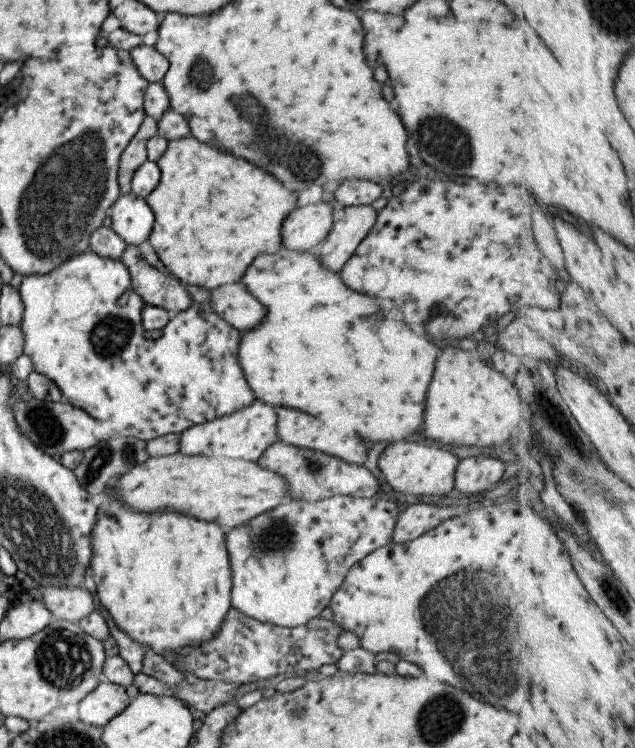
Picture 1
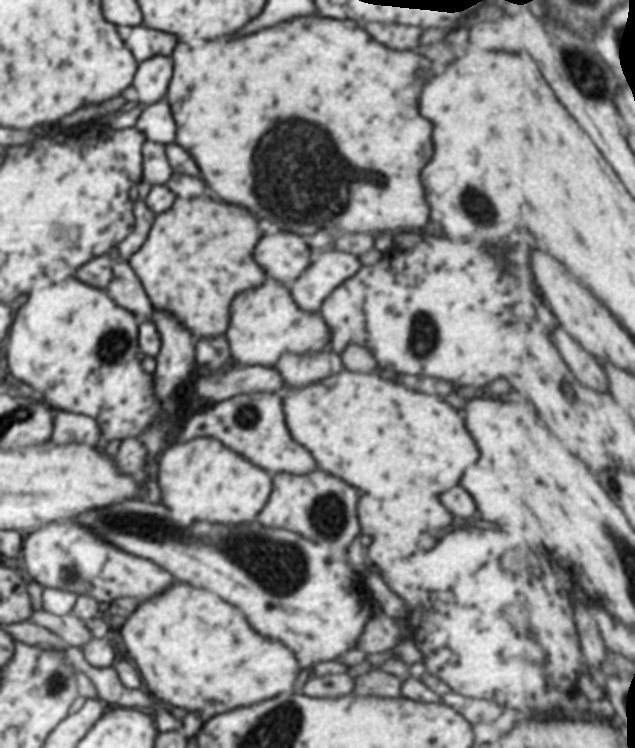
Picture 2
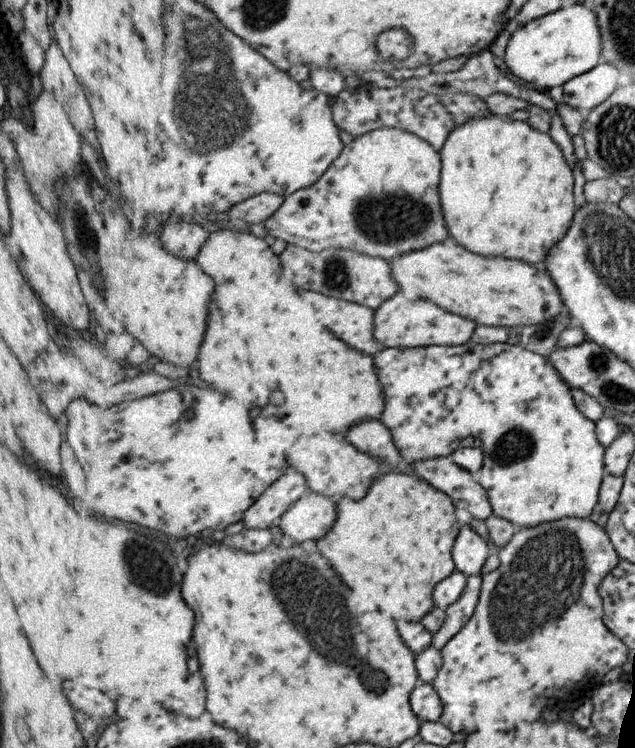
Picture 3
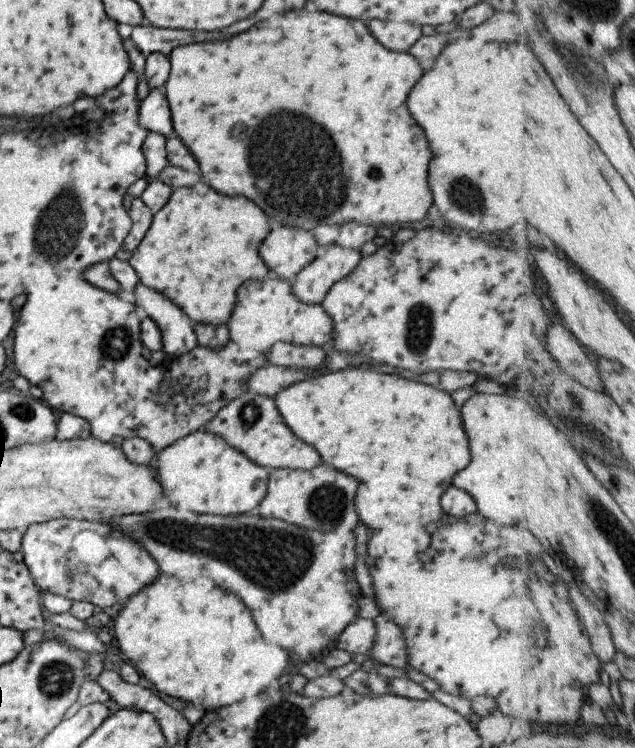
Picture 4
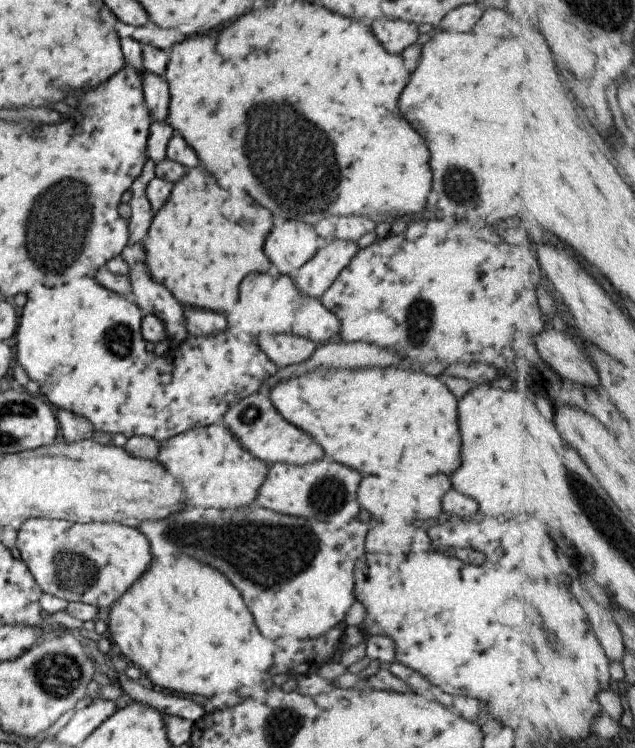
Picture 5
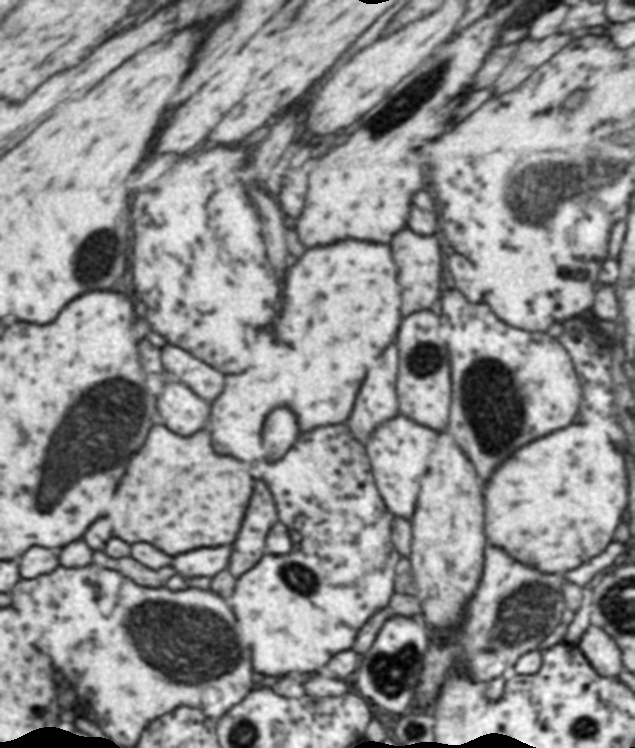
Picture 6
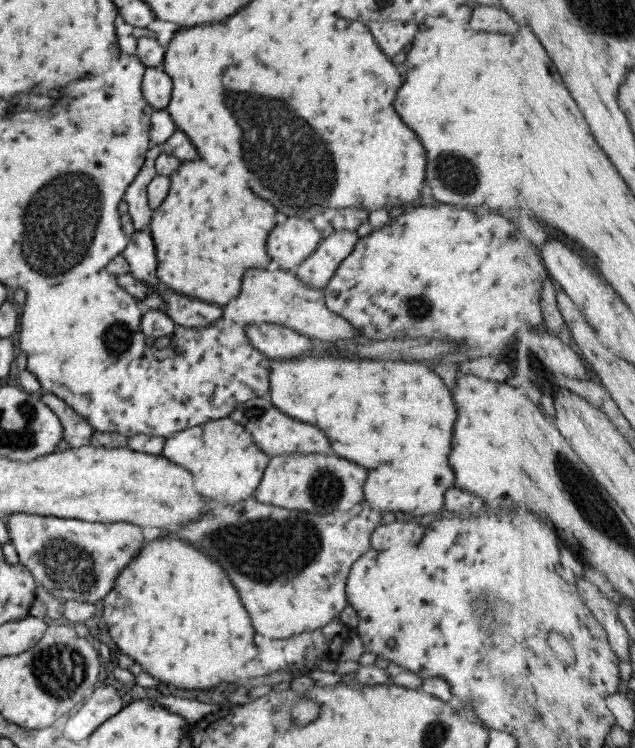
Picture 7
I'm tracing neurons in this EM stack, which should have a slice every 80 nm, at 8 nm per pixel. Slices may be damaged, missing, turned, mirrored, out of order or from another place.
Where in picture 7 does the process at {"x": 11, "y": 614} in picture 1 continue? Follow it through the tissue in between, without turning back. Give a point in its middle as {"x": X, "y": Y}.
{"x": 17, "y": 636}

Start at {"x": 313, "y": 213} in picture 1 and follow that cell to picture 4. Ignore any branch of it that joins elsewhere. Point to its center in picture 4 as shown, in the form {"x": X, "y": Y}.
{"x": 287, "y": 251}

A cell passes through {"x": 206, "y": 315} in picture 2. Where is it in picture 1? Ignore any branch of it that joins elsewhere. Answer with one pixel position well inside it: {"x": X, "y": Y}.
{"x": 214, "y": 215}

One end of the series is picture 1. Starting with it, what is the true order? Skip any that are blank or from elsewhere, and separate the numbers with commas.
1, 3, 6, 7, 5, 4, 2

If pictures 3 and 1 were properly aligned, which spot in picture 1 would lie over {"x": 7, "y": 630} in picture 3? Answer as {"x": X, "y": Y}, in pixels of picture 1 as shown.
{"x": 576, "y": 66}

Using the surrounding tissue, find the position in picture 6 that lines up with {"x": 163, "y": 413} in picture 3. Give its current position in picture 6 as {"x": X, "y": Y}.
{"x": 239, "y": 236}

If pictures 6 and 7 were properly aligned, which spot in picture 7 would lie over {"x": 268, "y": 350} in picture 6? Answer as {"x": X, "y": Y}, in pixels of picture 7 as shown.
{"x": 346, "y": 327}

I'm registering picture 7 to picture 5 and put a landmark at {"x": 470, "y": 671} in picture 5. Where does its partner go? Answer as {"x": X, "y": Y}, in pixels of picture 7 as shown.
{"x": 470, "y": 671}

